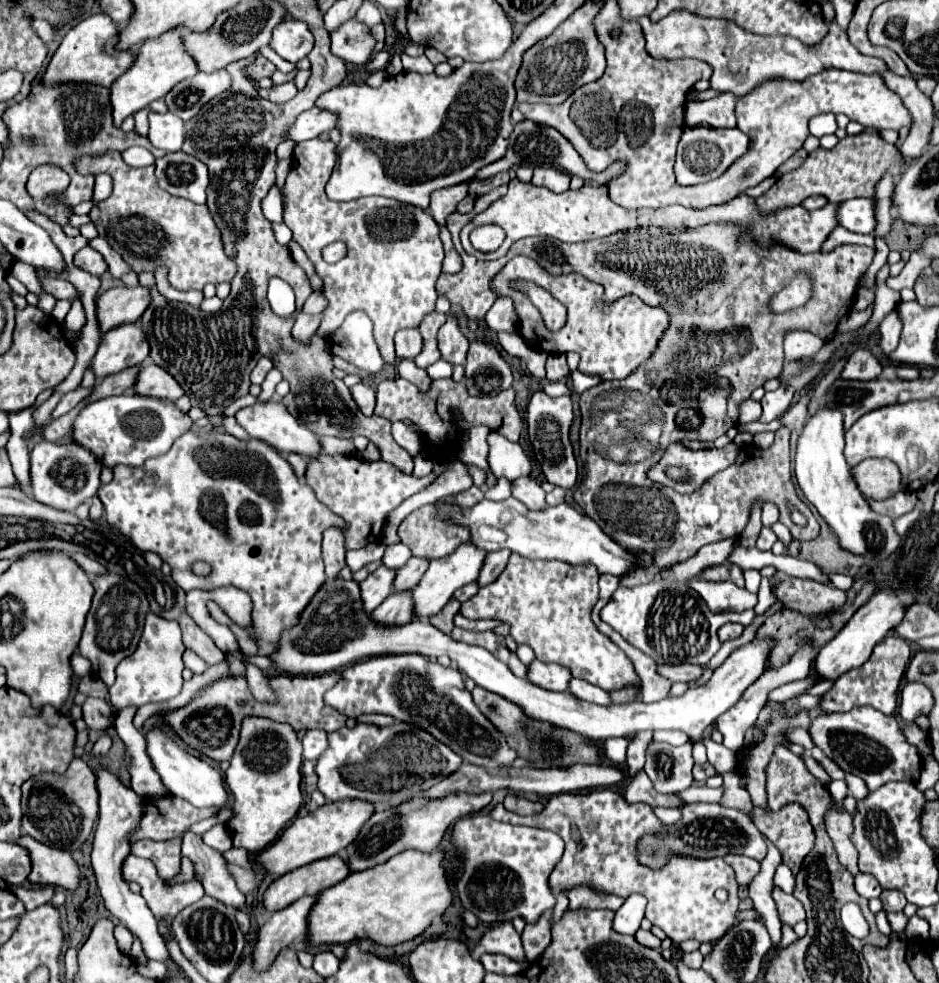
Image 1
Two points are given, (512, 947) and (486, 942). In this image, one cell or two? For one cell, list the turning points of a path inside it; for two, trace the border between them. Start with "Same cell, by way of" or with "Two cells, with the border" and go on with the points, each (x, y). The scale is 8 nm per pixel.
Same cell, by way of (499, 946)

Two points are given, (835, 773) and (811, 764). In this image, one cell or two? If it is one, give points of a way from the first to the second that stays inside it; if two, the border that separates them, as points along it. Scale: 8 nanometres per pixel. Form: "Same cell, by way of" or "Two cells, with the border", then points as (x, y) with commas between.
Two cells, with the border (810, 752), (811, 755), (820, 763), (820, 766), (824, 768), (824, 770), (827, 772), (827, 775), (830, 776), (832, 780)

